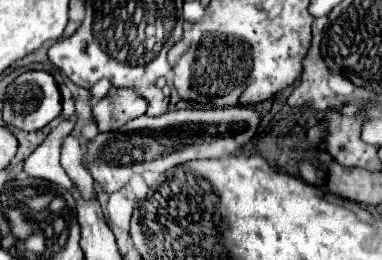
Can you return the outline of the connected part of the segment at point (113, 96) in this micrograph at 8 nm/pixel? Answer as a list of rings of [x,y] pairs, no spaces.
[[[110,89],[108,95],[92,107],[92,115],[96,119],[98,131],[116,131],[124,123],[144,115],[146,109],[148,103],[134,91]]]

